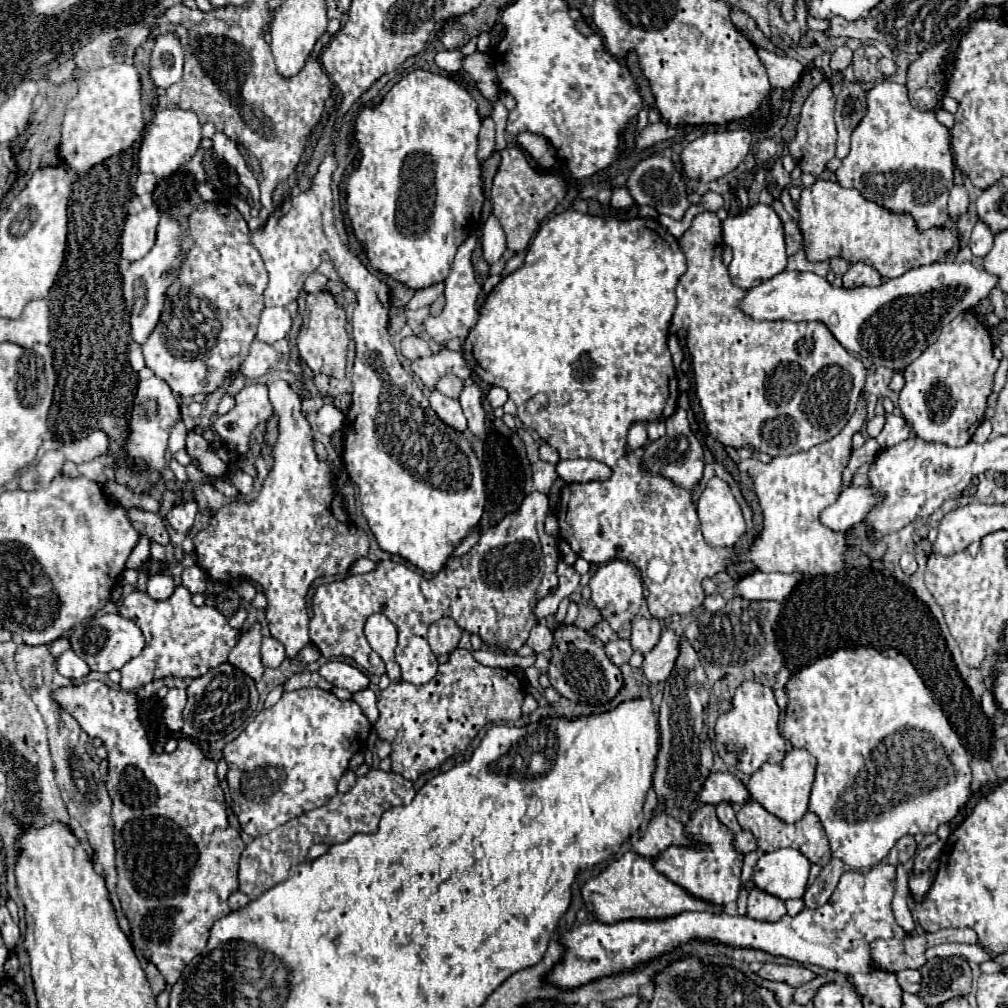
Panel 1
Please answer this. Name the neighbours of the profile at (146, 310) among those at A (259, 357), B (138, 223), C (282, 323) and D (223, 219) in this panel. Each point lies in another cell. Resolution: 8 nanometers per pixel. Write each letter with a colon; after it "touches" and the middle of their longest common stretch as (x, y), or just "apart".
A: apart
B: touches (154, 242)
C: apart
D: touches (176, 276)

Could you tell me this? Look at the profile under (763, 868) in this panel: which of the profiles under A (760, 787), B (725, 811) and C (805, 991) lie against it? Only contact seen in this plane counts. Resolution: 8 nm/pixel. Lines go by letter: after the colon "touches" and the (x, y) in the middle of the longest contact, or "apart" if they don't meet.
A: apart
B: apart
C: apart

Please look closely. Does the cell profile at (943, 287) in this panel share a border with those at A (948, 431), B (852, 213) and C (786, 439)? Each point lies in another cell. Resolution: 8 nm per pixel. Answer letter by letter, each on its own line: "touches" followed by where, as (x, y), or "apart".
A: touches (936, 338)
B: touches (911, 268)
C: touches (796, 321)

